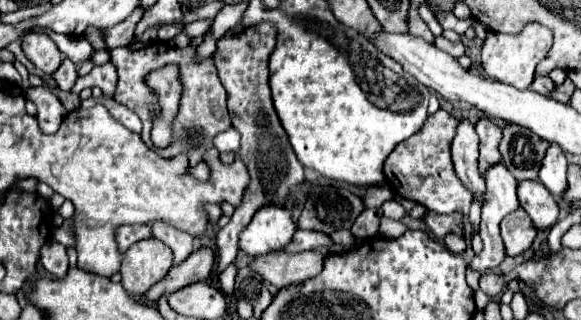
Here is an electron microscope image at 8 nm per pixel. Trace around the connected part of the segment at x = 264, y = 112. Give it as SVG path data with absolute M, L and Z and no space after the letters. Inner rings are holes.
M272 24L250 26L242 34L220 38L214 52L214 62L218 76L228 92L228 110L232 126L242 134L240 158L248 166L252 176L250 186L244 192L240 208L236 208L230 222L220 228L216 236L216 274L222 274L238 254L238 232L250 222L254 212L264 204L284 204L292 186L304 180L304 166L298 162L284 128L272 106L272 96L268 88L268 56L276 44L276 30Z

